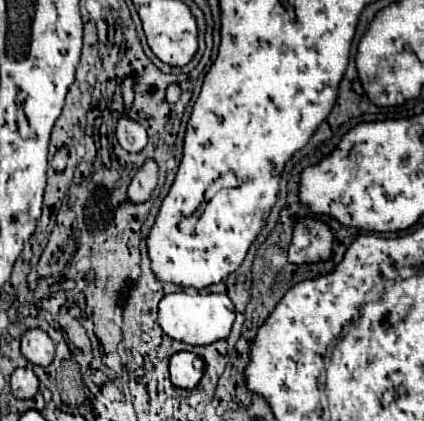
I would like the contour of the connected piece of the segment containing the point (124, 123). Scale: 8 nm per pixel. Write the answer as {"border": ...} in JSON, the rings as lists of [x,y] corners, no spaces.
{"border":[[[122,117],[117,122],[116,137],[118,137],[120,145],[130,153],[138,153],[146,145],[146,129],[126,117]]]}

